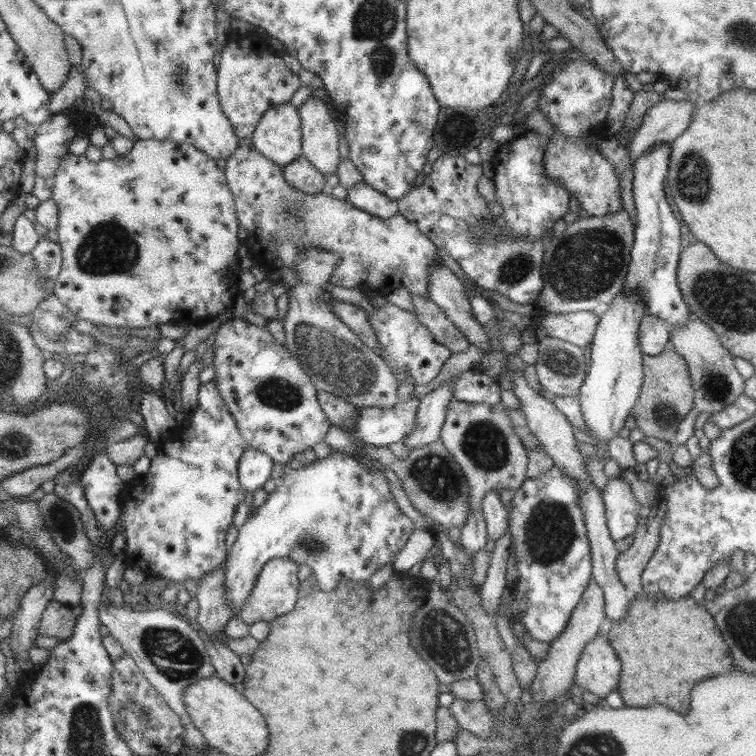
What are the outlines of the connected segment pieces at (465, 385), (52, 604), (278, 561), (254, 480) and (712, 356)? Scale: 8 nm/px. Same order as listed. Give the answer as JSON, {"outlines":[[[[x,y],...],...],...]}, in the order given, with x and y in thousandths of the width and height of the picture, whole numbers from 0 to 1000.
{"outlines":[[[[635,487],[622,488],[604,497],[599,522],[603,530],[653,537],[663,532],[663,512],[657,500],[643,496]]],[[[69,792],[56,811],[50,836],[54,840],[86,848],[95,841],[101,821],[102,816],[95,811],[94,802]]],[[[361,738],[351,743],[344,761],[339,765],[336,779],[313,808],[312,815],[329,827],[337,823],[356,823],[366,815],[389,807],[397,772],[393,762],[394,754],[393,746],[380,738]]],[[[327,591],[320,599],[313,619],[315,635],[323,649],[335,651],[348,646],[352,635],[361,630],[364,612],[345,595]]],[[[918,417],[909,423],[909,427],[903,433],[889,431],[885,458],[888,458],[897,468],[901,468],[903,475],[907,478],[919,519],[915,545],[910,548],[910,556],[913,556],[913,553],[915,553],[915,556],[921,556],[921,553],[923,553],[923,548],[929,548],[929,545],[946,546],[954,544],[956,540],[960,540],[960,537],[966,537],[966,534],[984,520],[985,500],[974,489],[970,471],[951,451],[950,443],[944,439],[944,437]]]]}

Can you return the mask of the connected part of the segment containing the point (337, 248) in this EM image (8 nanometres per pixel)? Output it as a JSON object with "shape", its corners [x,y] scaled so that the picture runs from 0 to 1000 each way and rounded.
{"shape":[[[332,190],[329,194],[315,194],[299,212],[296,231],[306,255],[310,258],[311,278],[316,298],[325,304],[324,324],[331,332],[337,349],[349,354],[352,368],[358,361],[368,362],[373,372],[373,352],[381,352],[390,360],[390,347],[398,343],[398,336],[410,327],[418,327],[439,332],[448,339],[443,360],[438,362],[435,373],[458,381],[475,380],[483,382],[493,374],[501,380],[512,380],[519,384],[529,380],[537,381],[545,390],[556,390],[567,396],[565,373],[567,372],[567,357],[585,345],[578,337],[578,325],[553,304],[553,300],[538,288],[525,283],[519,288],[503,288],[487,280],[471,275],[458,263],[444,263],[439,258],[423,254],[407,257],[389,249],[376,239],[374,220],[365,218],[352,209],[343,198]]]}

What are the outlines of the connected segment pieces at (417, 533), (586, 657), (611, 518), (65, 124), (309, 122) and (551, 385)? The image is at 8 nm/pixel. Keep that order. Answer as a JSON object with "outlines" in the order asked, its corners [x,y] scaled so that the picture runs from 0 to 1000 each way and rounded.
{"outlines":[[[[548,698],[534,726],[520,741],[522,757],[541,757],[548,746],[563,741],[566,729],[578,718],[571,700]]],[[[800,835],[791,836],[787,844],[775,852],[761,884],[762,905],[770,910],[770,913],[778,913],[778,915],[788,918],[788,921],[795,925],[802,923],[804,917],[816,910],[820,890],[823,889],[821,873],[815,866],[815,862],[810,860],[810,854],[804,852],[802,843]]],[[[817,628],[806,632],[798,649],[798,664],[804,680],[802,681],[803,696],[815,717],[843,704],[847,687],[848,668],[841,663],[833,640]]],[[[94,149],[69,152],[45,168],[44,190],[48,194],[46,245],[40,257],[53,266],[69,263],[74,224],[89,205],[89,190],[102,177],[102,164]]],[[[410,127],[394,143],[394,149],[398,156],[398,204],[429,234],[442,231],[451,210],[448,175],[444,155],[439,155],[433,132]]],[[[725,443],[712,455],[708,485],[718,516],[735,524],[762,525],[778,487],[770,459]]]]}

